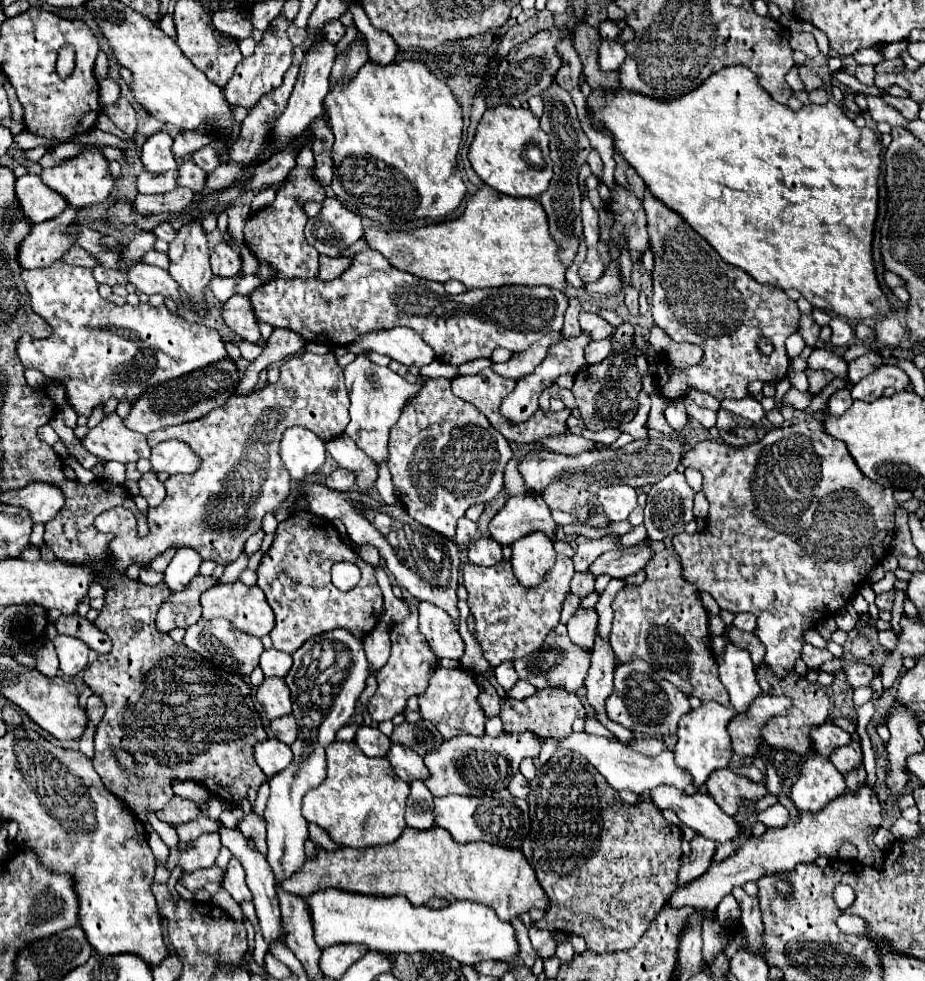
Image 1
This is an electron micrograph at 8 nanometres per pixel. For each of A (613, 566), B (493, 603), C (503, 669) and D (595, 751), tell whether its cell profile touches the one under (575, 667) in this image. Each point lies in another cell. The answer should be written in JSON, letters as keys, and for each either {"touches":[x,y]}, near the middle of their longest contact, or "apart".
{"A":"apart","B":{"touches":[540,648]},"C":{"touches":[515,669]},"D":"apart"}

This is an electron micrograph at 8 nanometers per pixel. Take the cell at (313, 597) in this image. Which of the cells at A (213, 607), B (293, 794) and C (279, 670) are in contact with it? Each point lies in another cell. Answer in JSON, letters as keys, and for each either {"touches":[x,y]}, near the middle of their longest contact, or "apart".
{"A":{"touches":[268,605]},"B":{"touches":[327,631]},"C":{"touches":[282,651]}}

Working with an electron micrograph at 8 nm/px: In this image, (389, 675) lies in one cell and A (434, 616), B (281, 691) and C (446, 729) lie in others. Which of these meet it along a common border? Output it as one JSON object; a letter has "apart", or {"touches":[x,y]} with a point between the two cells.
{"A":{"touches":[423,635]},"B":"apart","C":{"touches":[428,682]}}

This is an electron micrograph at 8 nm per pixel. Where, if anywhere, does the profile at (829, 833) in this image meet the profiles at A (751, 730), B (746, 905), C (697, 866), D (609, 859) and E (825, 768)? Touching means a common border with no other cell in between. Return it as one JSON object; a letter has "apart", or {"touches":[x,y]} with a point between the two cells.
{"A":"apart","B":{"touches":[736,885]},"C":{"touches":[696,878]},"D":{"touches":[671,893]},"E":{"touches":[825,805]}}

